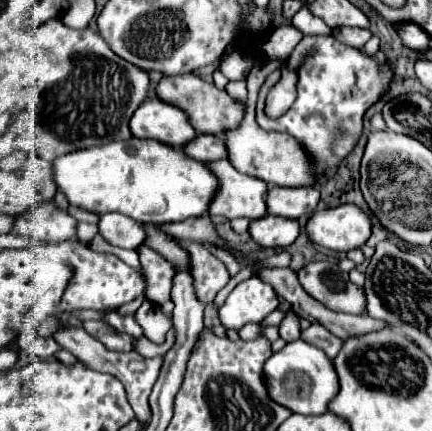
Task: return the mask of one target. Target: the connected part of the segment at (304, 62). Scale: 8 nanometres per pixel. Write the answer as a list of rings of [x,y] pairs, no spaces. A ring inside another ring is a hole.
[[[304,36],[298,42],[298,46],[294,48],[294,52],[288,56],[286,68],[300,68],[300,72],[298,72],[298,98],[296,98],[294,106],[278,120],[266,118],[266,114],[264,114],[266,94],[280,80],[280,72],[282,72],[282,70],[274,70],[272,74],[268,74],[264,86],[260,88],[258,106],[256,106],[256,122],[264,130],[284,132],[284,134],[290,134],[292,138],[296,138],[304,146],[304,150],[308,152],[308,158],[312,158],[314,176],[318,176],[314,188],[322,188],[322,184],[326,182],[326,172],[330,168],[338,168],[342,164],[342,160],[356,148],[360,134],[362,134],[362,120],[364,120],[364,114],[368,112],[368,108],[372,108],[376,102],[380,102],[384,98],[384,94],[388,94],[390,84],[394,82],[392,62],[390,60],[378,62],[374,56],[368,56],[364,50],[346,46],[340,40],[336,40],[334,36]]]

